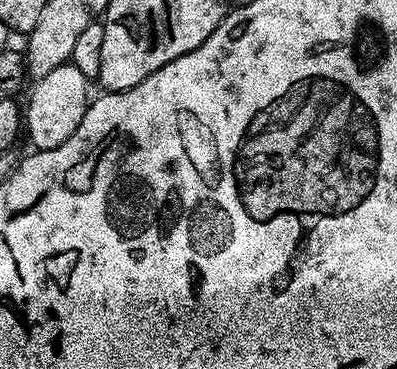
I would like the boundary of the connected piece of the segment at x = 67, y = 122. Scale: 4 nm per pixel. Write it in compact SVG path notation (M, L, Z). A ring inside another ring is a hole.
M68 63L36 78L32 85L34 87L24 108L25 135L29 137L34 150L52 150L65 143L65 139L69 139L80 126L91 99L87 95L89 79L75 65Z

